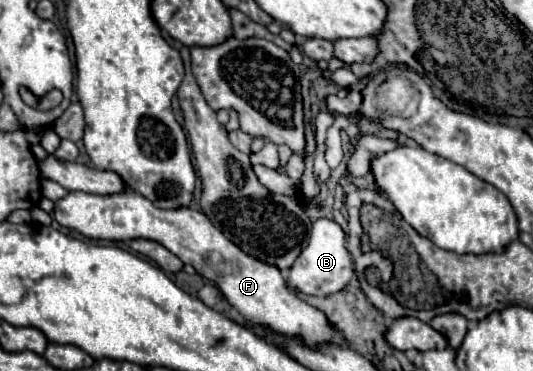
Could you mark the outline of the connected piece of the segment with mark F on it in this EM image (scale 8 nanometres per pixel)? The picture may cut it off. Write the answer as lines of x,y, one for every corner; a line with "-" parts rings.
127,190
111,196
95,196
87,192
69,192
67,198
61,198
55,206
55,220
65,226
81,232
87,238
97,240
133,240
147,238
163,244
169,252
181,258
183,264
191,264
203,278
215,282
227,302
241,312
241,316
251,326
265,326
275,336
283,336
287,340
299,340
311,348
319,348
321,344
337,344
347,346
345,336
327,320
325,312
303,302
293,290
289,290
281,272
273,264
265,264
241,248
237,248
231,240
227,240
209,218
187,206
163,210
153,206
151,200
141,196
139,192

